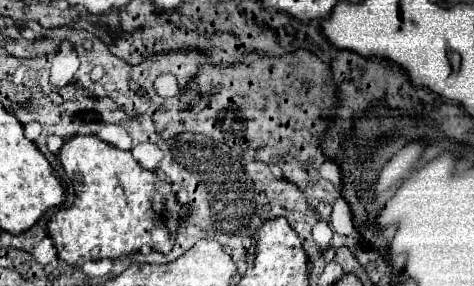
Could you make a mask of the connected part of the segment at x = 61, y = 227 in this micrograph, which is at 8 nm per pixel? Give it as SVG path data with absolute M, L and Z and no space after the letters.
M90 134L90 136L70 138L60 148L58 158L66 174L72 178L74 192L76 192L74 204L66 210L56 212L48 222L48 234L54 240L60 260L66 260L70 266L80 268L86 260L98 260L98 258L114 260L122 254L138 252L144 244L148 244L154 252L160 254L168 254L172 250L178 232L178 222L182 222L190 214L190 208L178 202L168 182L164 182L156 172L142 168L134 160L130 150L120 150L112 144L106 144L98 136Z

